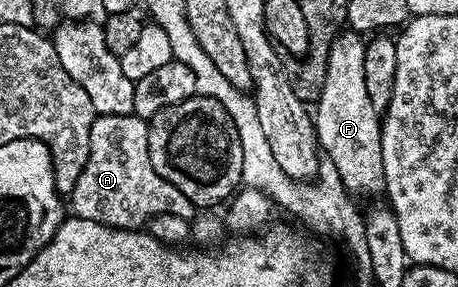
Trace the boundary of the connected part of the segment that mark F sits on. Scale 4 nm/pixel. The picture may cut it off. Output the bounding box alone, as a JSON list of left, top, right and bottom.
[313,33,384,197]

